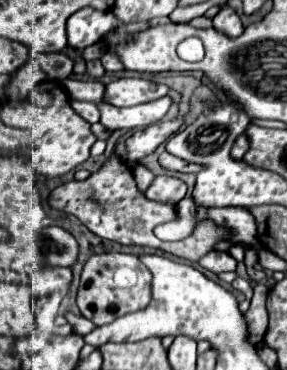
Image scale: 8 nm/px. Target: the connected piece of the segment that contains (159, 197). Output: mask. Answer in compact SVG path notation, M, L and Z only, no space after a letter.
M156 175L152 185L146 189L146 197L154 201L172 201L174 205L186 195L186 183L176 177Z

